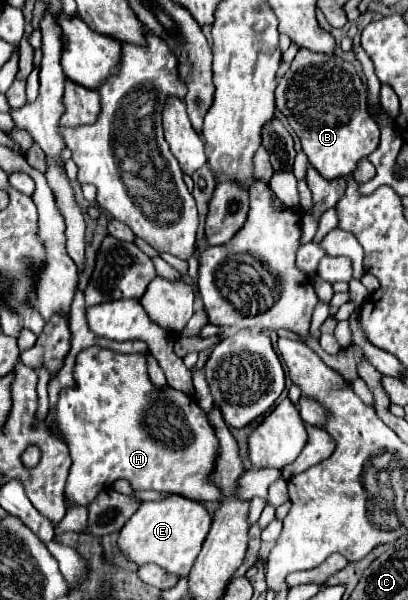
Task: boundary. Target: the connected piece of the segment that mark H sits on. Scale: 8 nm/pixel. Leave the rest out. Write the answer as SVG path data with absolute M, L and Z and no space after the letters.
M84 349L76 355L74 381L74 387L60 391L58 405L46 415L48 431L52 435L56 431L72 455L64 489L64 499L70 501L66 507L88 507L116 479L130 481L134 491L168 491L198 501L222 497L220 487L212 481L220 455L214 429L194 397L170 385L154 387L144 355Z

